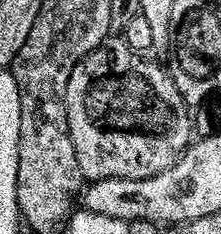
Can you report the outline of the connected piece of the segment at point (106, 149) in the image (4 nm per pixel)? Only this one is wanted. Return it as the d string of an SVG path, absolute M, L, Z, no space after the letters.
M114 40L102 46L96 52L92 52L72 72L72 80L68 80L68 92L66 93L66 111L68 112L68 124L72 144L76 144L76 160L80 160L82 177L87 183L93 184L104 180L148 180L152 176L160 176L160 172L168 172L182 155L190 149L192 139L195 137L195 119L192 117L191 107L187 106L180 88L176 88L173 77L165 74L154 62L149 62L149 57L143 56L139 51L127 46L125 41Z

